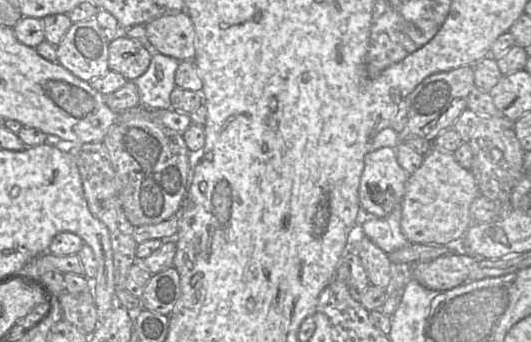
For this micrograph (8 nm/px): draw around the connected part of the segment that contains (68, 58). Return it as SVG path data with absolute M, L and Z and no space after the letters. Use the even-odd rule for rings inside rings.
M94 17L72 23L56 46L58 63L84 81L103 77L109 71L109 43Z

